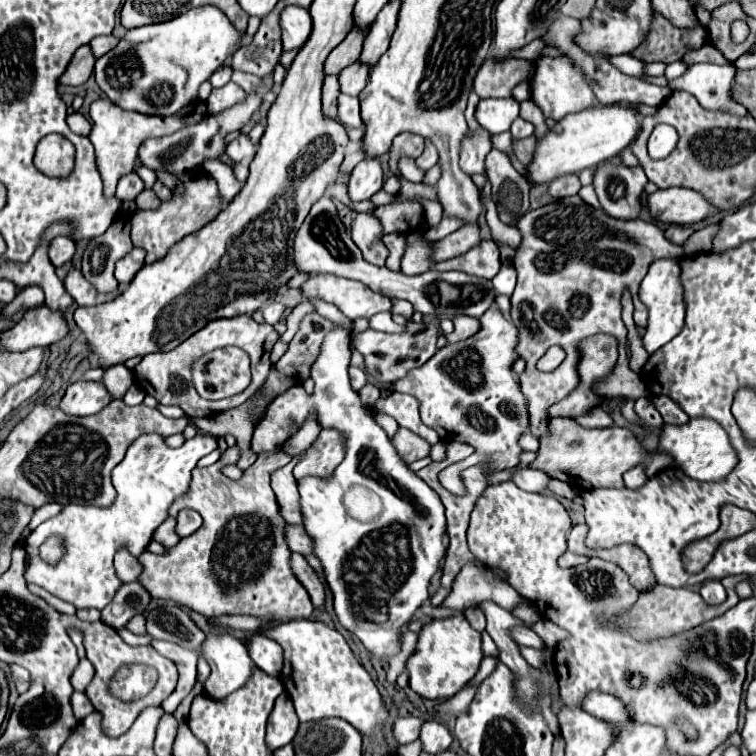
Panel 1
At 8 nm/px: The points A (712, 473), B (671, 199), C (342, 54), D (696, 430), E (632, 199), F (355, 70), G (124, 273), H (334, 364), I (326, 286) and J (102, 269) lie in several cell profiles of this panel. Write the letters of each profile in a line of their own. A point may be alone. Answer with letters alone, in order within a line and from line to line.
A D
B
C
E
F
G
H
I
J

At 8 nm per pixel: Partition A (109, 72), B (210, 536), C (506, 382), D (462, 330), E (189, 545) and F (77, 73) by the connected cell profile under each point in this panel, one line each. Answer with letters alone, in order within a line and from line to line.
A
B E
C
D
F

